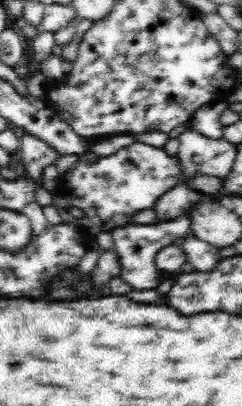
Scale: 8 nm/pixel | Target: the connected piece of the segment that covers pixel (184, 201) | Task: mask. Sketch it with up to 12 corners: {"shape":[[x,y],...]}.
{"shape":[[178,183],[152,207],[156,225],[182,217],[198,197]]}

